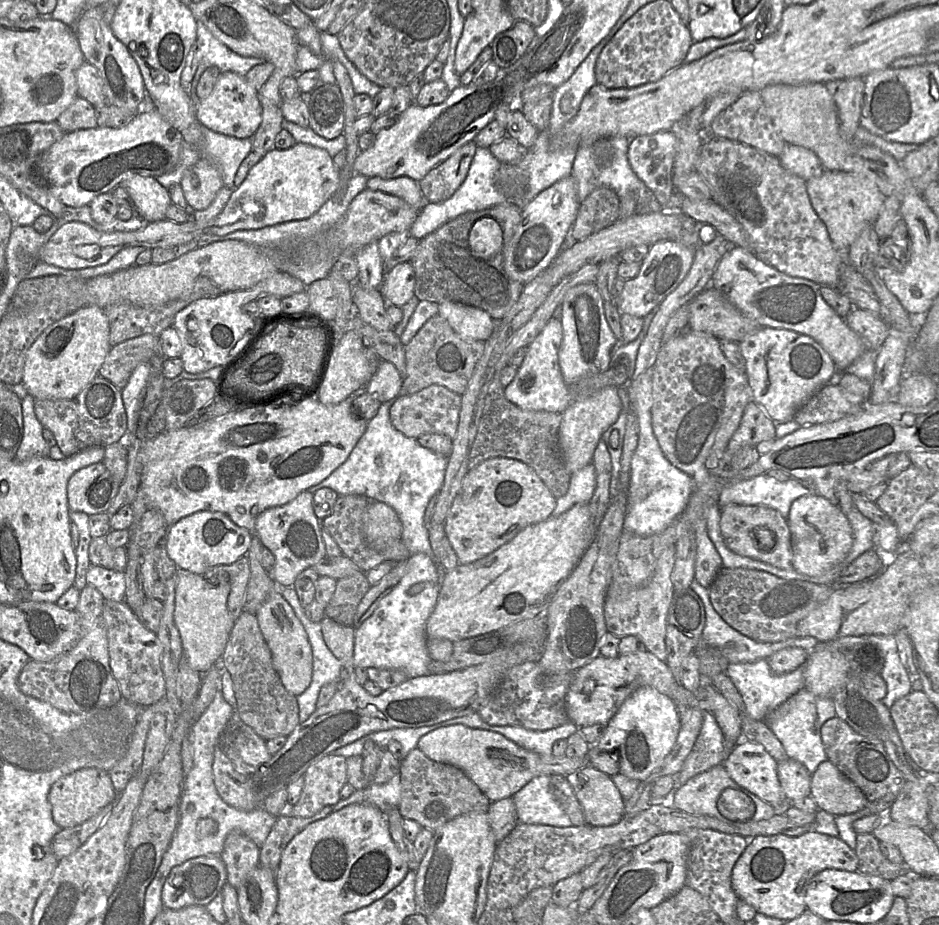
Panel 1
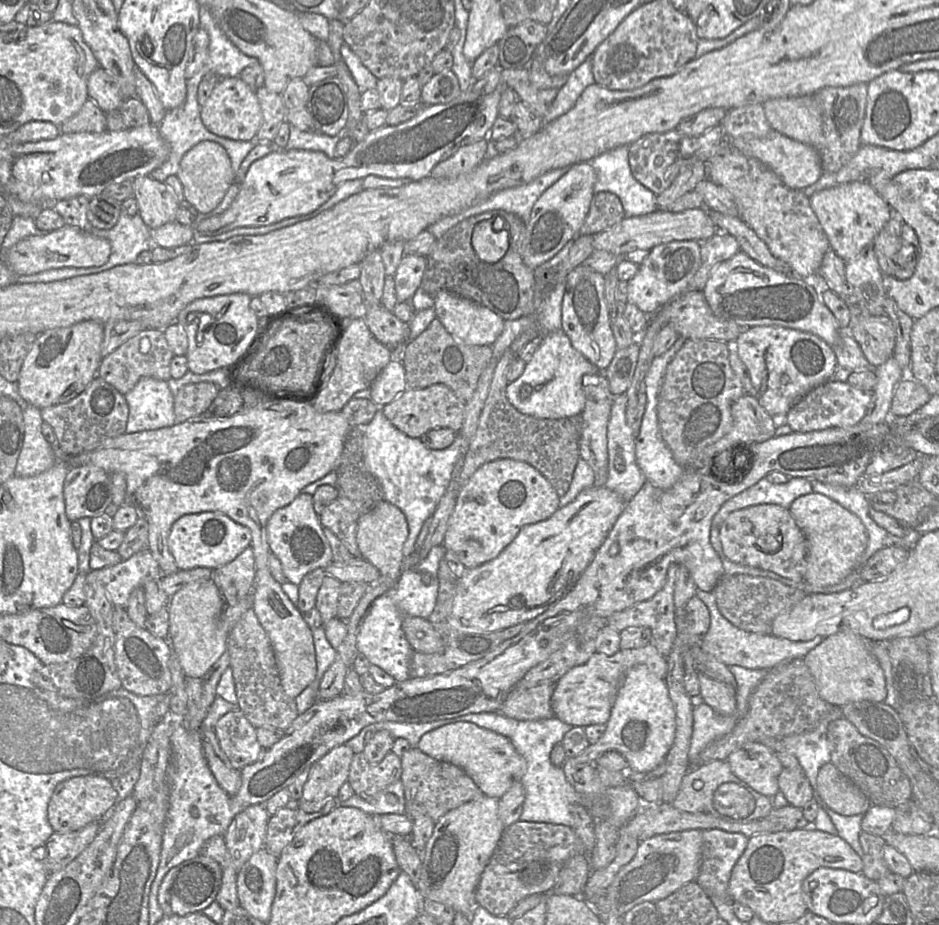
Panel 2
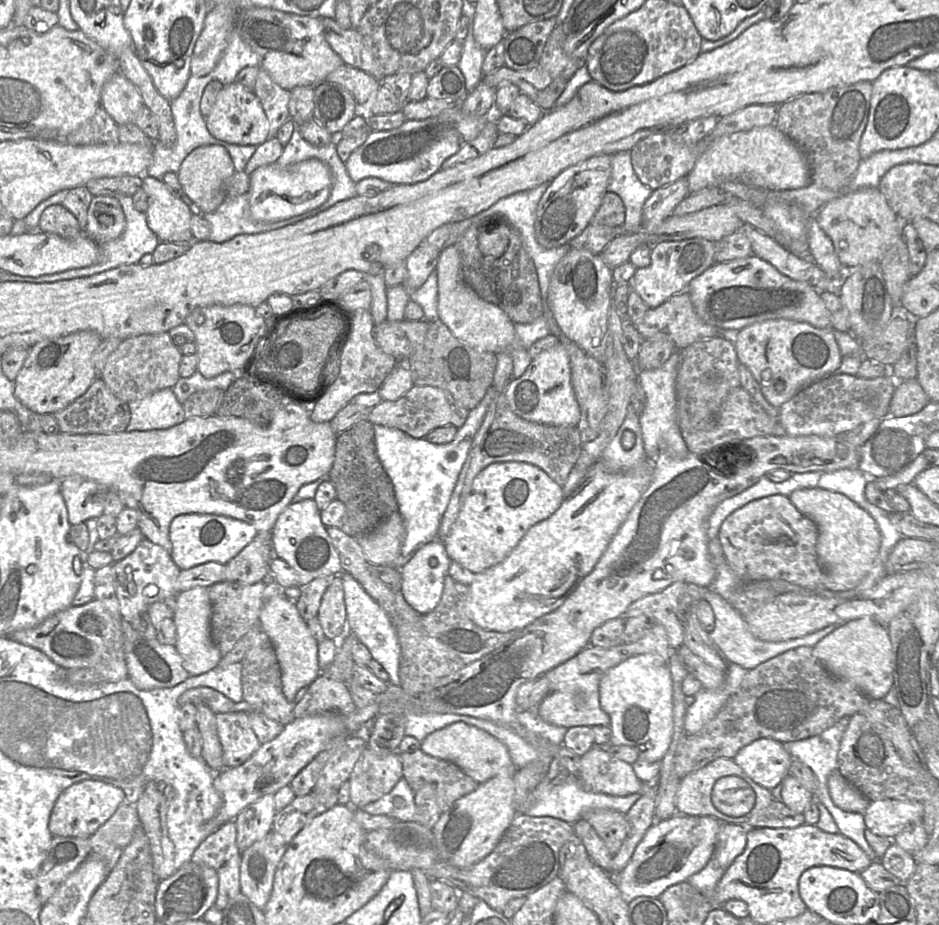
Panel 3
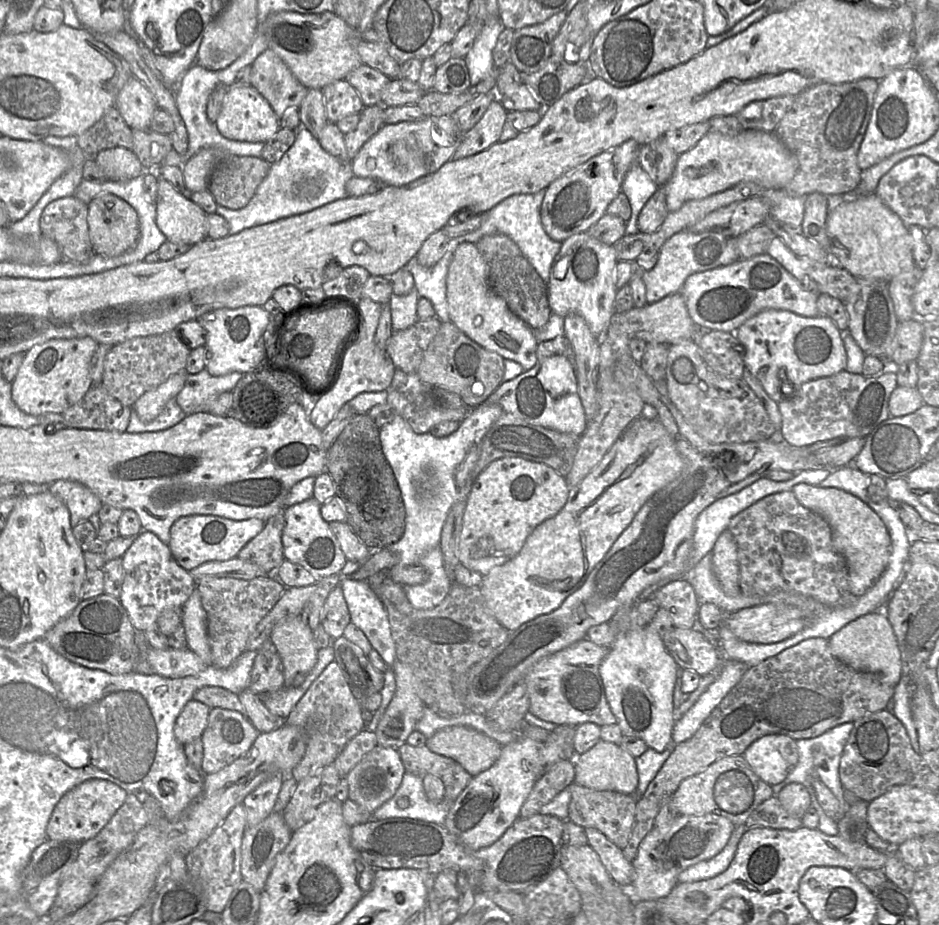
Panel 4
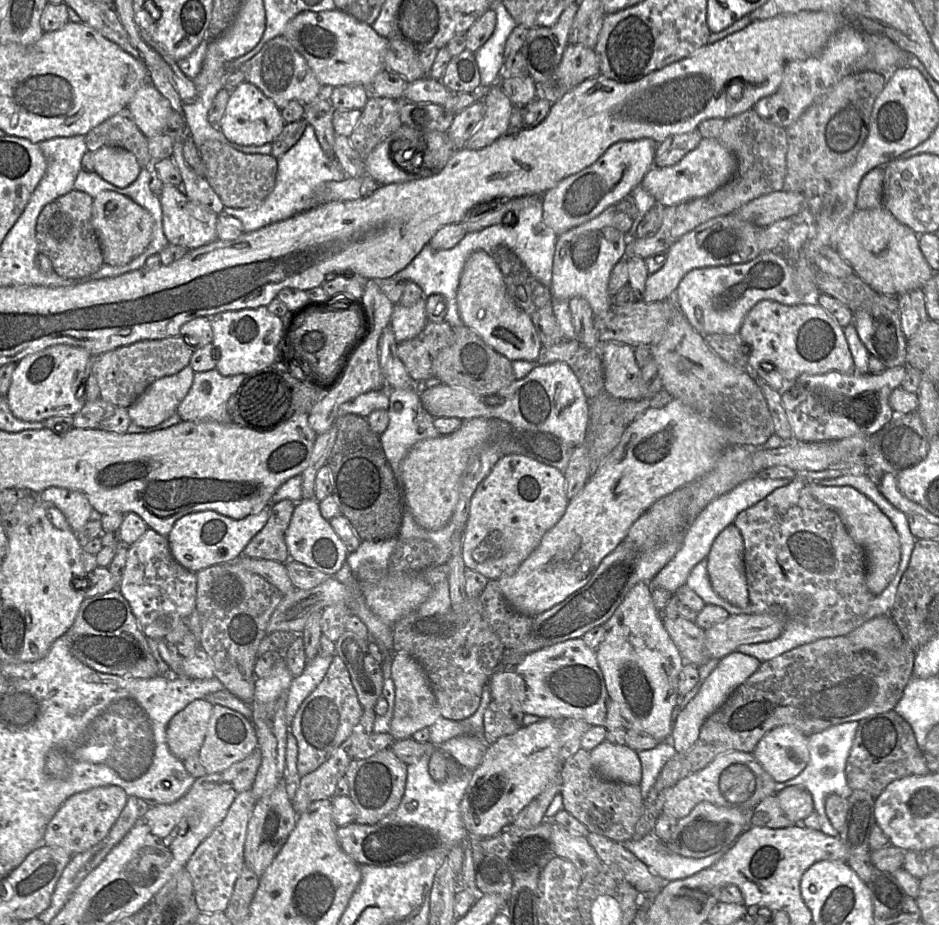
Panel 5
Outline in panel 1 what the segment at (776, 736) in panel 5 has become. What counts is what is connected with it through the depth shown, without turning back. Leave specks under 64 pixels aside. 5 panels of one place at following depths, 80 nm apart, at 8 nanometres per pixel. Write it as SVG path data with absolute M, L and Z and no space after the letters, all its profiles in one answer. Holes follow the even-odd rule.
M741 740L728 754L724 766L732 780L772 806L786 801L778 778L778 761L761 744Z

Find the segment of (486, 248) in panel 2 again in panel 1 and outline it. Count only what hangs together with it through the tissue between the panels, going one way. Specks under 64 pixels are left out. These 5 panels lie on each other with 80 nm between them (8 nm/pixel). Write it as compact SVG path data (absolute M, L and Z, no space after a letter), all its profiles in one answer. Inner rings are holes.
M482 218L471 228L469 242L478 255L491 258L503 250L502 228L495 219Z

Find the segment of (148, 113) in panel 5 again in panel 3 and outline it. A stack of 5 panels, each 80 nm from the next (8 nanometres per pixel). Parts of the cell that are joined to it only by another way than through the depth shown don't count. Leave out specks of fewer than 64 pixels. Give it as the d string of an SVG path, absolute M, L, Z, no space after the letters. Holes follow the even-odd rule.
M117 72L104 84L100 105L120 125L133 123L144 102L136 86L121 72Z

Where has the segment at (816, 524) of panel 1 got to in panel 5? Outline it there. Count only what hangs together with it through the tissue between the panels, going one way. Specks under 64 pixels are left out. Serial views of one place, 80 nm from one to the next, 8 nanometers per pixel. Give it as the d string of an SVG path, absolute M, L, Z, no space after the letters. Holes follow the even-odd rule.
M809 481L811 494L835 510L851 537L865 550L866 585L875 596L880 594L897 573L901 546L899 535L890 519L865 495L849 486L825 487Z

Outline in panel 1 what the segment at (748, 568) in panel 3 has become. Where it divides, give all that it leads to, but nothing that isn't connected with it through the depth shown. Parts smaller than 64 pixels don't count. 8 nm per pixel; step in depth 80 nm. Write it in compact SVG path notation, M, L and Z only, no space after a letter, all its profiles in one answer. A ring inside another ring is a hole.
M729 504L721 509L720 529L726 546L734 553L781 569L793 569L788 521L777 510L764 505Z

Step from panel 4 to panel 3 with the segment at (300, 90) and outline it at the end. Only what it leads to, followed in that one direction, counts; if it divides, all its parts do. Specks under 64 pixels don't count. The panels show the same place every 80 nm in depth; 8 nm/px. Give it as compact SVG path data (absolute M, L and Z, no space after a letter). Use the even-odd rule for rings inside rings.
M260 67L253 92L260 99L267 116L270 137L276 136L280 126L290 118L290 91L280 87L268 72Z

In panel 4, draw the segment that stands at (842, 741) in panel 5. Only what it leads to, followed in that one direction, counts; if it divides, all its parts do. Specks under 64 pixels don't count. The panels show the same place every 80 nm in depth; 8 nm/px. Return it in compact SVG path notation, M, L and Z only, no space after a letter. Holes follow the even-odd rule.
M846 722L831 728L815 738L797 740L799 751L798 763L784 781L772 786L774 795L778 795L778 793L790 783L801 783L807 787L810 793L812 806L817 810L817 812L821 812L820 804L811 784L815 777L819 777L819 779L827 786L827 788L829 788L830 791L832 791L839 799L841 803L841 810L843 814L846 814L851 804L848 804L845 801L845 788L840 780L839 767L844 747L849 739L853 727L854 722Z

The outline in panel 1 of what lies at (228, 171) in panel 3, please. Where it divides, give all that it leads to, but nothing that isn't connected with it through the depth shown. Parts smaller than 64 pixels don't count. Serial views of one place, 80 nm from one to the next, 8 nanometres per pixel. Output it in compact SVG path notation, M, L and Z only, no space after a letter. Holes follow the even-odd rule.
M202 158L185 170L180 184L186 202L194 210L206 209L224 187L218 170Z

